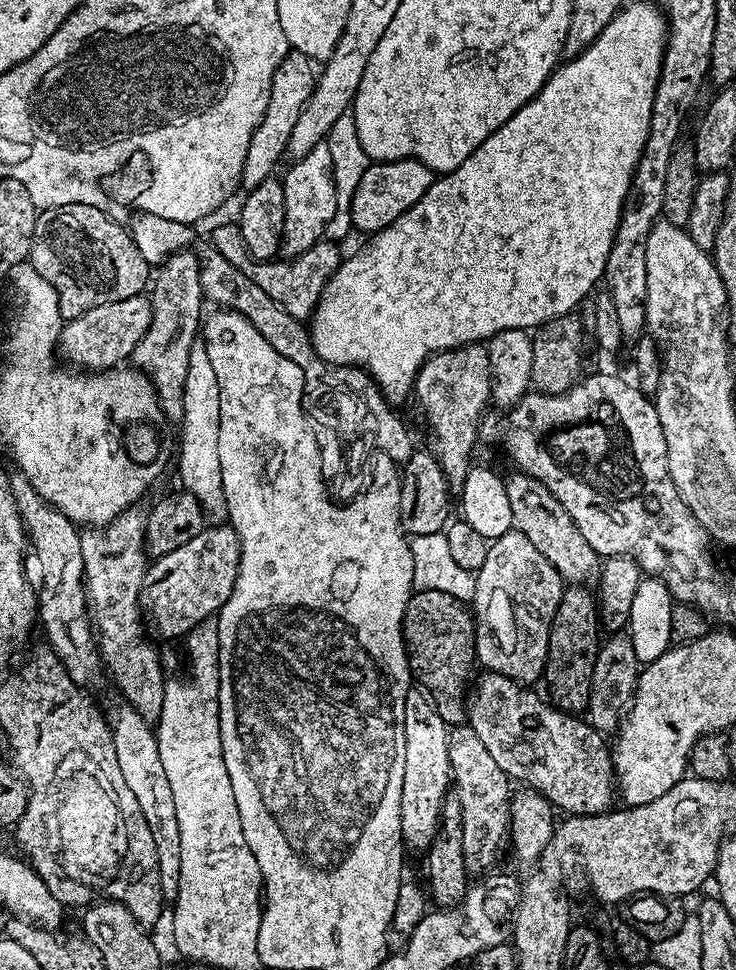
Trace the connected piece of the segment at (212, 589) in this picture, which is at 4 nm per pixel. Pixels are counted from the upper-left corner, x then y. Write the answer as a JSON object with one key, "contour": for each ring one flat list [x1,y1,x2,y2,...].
{"contour":[[227,522,205,526,195,538,190,538,190,542,178,546,178,550,170,550,165,556,155,557,148,565,148,573,144,575,144,585,140,591,140,606,150,621,151,631,156,631,168,640,174,639,175,636,184,638,194,626,215,617,234,590,239,565,240,539,232,525]]}

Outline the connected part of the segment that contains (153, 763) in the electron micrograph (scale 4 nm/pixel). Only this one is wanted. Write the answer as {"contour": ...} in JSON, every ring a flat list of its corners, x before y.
{"contour":[[119,702,107,709,108,729,112,731,114,754,118,754,118,766,130,786,138,806,142,806,142,818,150,826,154,837,154,850,158,850,158,870,160,885,165,901,175,901,180,892,180,867,182,866,182,838,178,830,178,810,174,810,174,794,170,791,170,782,166,779,166,770,162,767,162,754,158,754,158,742,149,719,127,702]]}

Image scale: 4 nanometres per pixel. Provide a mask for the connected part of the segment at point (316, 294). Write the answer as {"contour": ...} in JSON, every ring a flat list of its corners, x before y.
{"contour":[[235,223,220,224,212,232,211,247,226,258,233,266,238,266,242,274,254,278,270,298,274,298,286,310,286,314,294,314,294,318,307,321,311,317,312,311,320,300,320,294,324,289,325,282,332,277,336,267,342,259,337,245,327,238,321,238,317,244,310,246,301,256,291,258,273,258,271,260,254,260,248,255,246,246,240,237,239,227]]}

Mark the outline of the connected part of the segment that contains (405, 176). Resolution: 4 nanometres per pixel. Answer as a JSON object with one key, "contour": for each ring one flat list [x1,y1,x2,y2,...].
{"contour":[[385,160,383,162,369,163,366,174,362,174,362,180,358,182,358,188,354,190,354,198,350,206,352,215,352,227,357,233,371,234,390,226,426,190,430,190,434,174,422,162,417,160]]}

